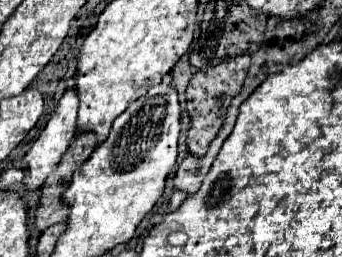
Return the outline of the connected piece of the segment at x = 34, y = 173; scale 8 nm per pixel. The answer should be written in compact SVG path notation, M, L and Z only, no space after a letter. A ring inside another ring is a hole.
M74 88L66 90L62 94L62 98L58 100L58 106L56 110L52 112L46 128L42 130L40 138L32 144L32 148L28 150L28 154L24 156L24 170L28 172L26 178L24 178L24 184L28 190L34 190L34 188L40 188L46 180L46 176L56 168L56 164L60 162L62 154L66 152L66 148L70 146L70 140L76 136L76 112L78 112L78 94Z

